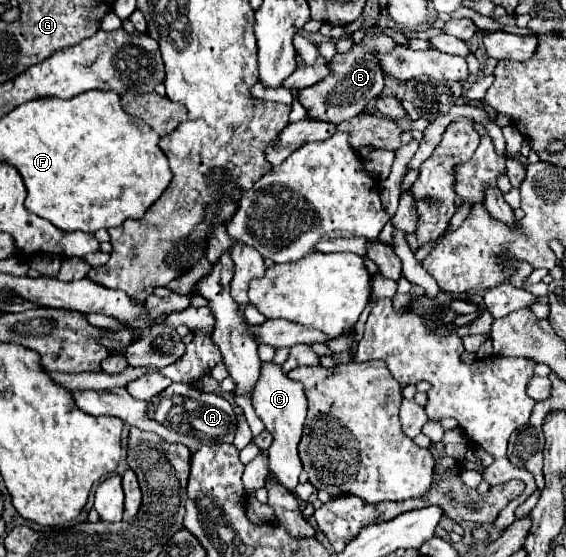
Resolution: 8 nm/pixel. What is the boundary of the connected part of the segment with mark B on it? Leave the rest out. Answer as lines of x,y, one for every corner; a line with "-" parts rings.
374,35
364,37
362,43
356,43
348,53
334,55
330,61
330,73
318,81
312,87
300,89
298,101
308,109
308,117
330,121
330,123
342,123
362,113
362,109
368,107
368,103
374,103
382,95
384,89
384,71
380,65
380,55
392,51
396,47
396,41
388,35

